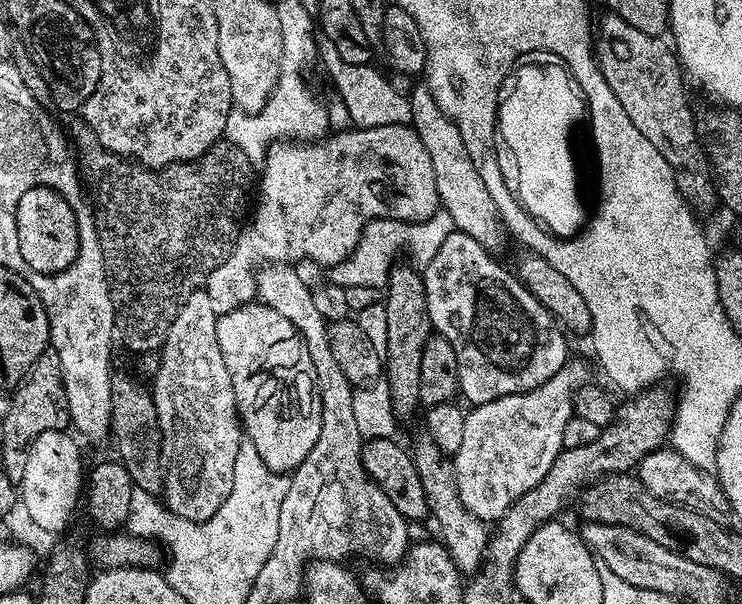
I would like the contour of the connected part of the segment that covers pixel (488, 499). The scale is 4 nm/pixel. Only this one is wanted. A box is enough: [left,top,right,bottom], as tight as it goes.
[451,358,589,522]

